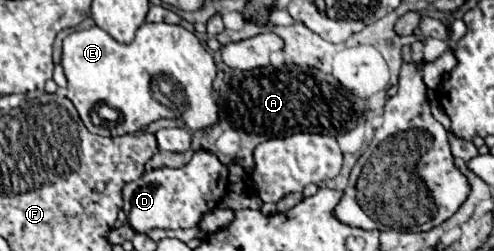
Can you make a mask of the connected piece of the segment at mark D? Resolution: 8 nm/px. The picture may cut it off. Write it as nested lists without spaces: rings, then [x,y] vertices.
[[[198,149],[184,167],[152,169],[142,173],[136,181],[130,181],[124,187],[124,213],[138,233],[148,233],[150,229],[188,229],[196,227],[200,219],[220,203],[226,191],[226,165],[220,163],[212,151]]]

